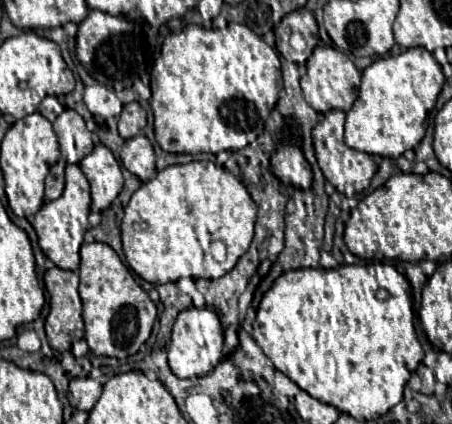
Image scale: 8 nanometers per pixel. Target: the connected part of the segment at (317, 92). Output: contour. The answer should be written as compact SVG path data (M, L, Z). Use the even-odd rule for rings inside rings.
M315 47L313 55L307 59L307 73L301 77L301 89L305 101L315 111L327 113L331 109L339 109L347 113L355 103L355 97L359 95L359 81L361 73L347 55L343 55L335 47Z

